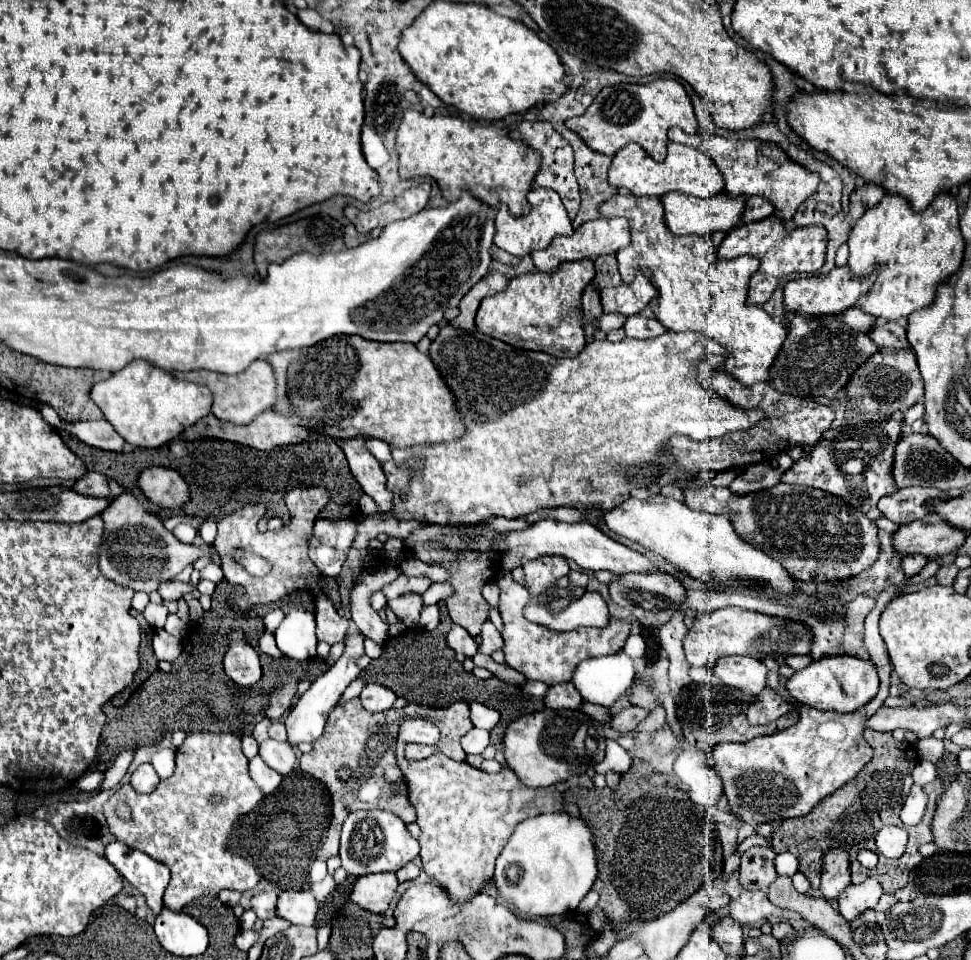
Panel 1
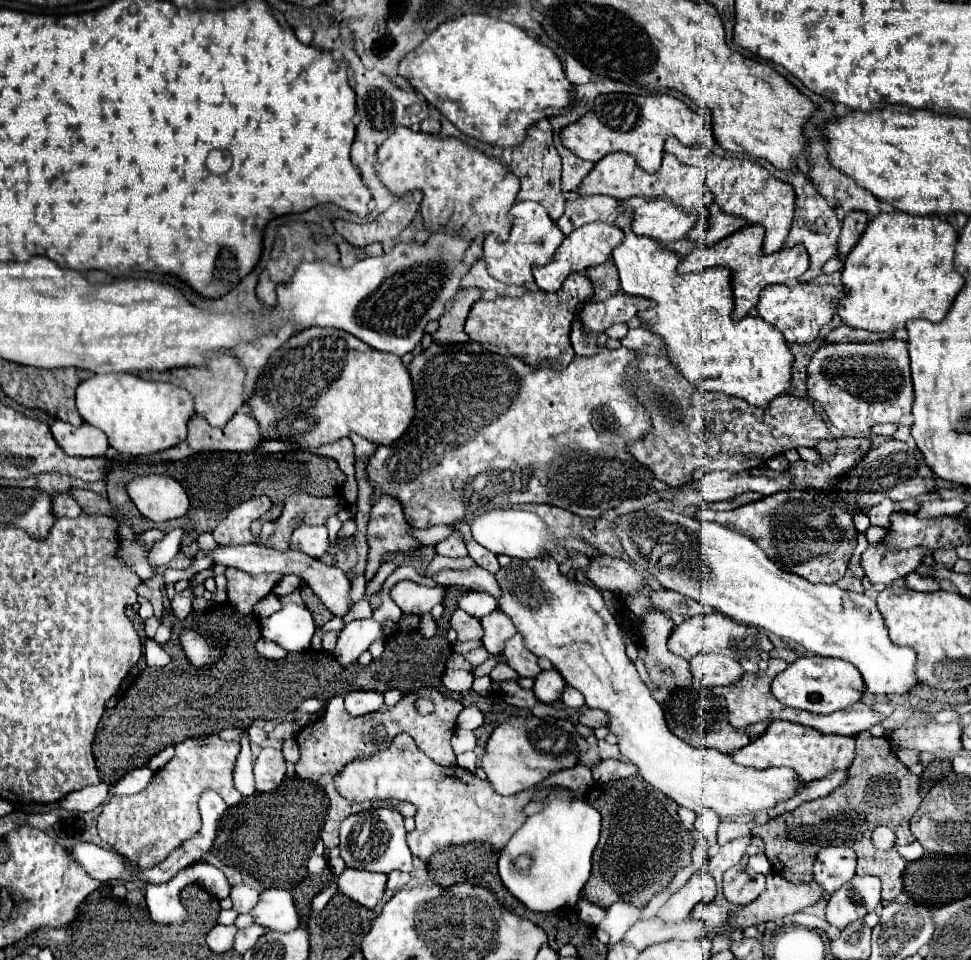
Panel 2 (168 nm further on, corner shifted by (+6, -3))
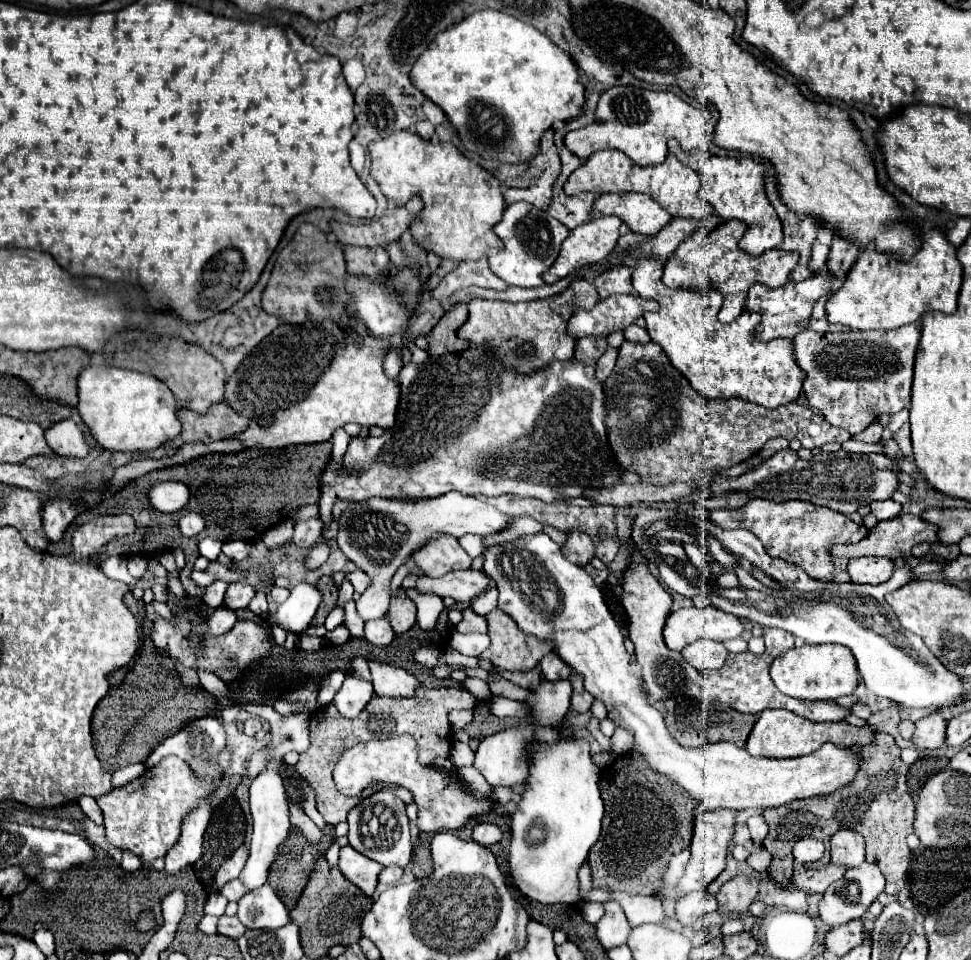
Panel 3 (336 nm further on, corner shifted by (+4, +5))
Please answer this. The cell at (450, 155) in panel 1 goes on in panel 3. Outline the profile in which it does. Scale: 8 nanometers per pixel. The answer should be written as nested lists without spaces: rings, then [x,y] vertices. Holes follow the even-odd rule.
[[[397,131],[381,141],[371,143],[369,153],[371,153],[371,177],[379,183],[383,195],[389,201],[393,201],[395,205],[405,205],[415,195],[423,199],[425,207],[419,213],[419,219],[411,223],[411,235],[419,247],[439,255],[441,259],[451,259],[451,261],[481,259],[491,249],[501,249],[501,239],[493,233],[493,227],[503,217],[503,207],[505,207],[501,195],[501,183],[495,181],[493,175],[481,169],[477,163],[467,159],[463,153],[459,153],[455,145],[451,143],[433,145],[421,139],[417,133]]]

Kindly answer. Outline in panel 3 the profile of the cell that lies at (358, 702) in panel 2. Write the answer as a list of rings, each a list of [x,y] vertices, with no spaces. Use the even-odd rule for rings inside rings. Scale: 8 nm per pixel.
[[[347,677],[341,685],[341,689],[335,693],[333,697],[333,705],[337,707],[337,711],[343,715],[343,717],[357,717],[365,705],[373,699],[375,691],[373,691],[373,685],[369,681],[361,681],[361,679],[355,679],[355,677]]]

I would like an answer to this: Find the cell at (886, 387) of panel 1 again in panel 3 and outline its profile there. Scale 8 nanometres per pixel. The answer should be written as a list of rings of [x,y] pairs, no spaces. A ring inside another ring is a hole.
[[[905,325],[893,331],[845,331],[845,333],[817,333],[811,329],[793,337],[795,363],[805,371],[803,393],[809,407],[817,409],[827,423],[841,427],[851,435],[861,433],[883,413],[897,413],[911,403],[913,361],[921,339],[921,325]]]

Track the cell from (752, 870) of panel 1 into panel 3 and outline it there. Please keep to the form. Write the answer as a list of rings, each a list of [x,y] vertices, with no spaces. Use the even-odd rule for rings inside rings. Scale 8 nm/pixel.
[[[735,877],[727,881],[717,893],[719,913],[723,915],[743,915],[749,905],[757,899],[759,883],[751,877]]]

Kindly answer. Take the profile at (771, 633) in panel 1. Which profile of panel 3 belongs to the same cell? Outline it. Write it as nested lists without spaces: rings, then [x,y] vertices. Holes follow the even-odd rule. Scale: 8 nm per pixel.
[[[687,607],[669,613],[669,619],[663,627],[665,645],[673,651],[681,651],[685,645],[695,643],[697,639],[713,639],[713,641],[727,641],[741,637],[743,625],[741,621],[715,607],[699,609]]]

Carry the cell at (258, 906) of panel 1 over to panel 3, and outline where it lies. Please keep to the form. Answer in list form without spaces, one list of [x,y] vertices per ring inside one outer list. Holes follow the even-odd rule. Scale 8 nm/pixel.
[[[233,879],[233,881],[225,883],[225,885],[219,889],[219,893],[221,893],[227,901],[239,901],[239,899],[245,895],[245,887],[243,887],[243,883],[241,883],[239,879]]]

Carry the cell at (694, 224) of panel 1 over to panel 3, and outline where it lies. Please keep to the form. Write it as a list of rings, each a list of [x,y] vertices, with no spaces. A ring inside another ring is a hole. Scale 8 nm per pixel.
[[[643,193],[599,195],[597,203],[593,203],[593,215],[617,215],[633,233],[649,237],[671,221],[671,215]]]

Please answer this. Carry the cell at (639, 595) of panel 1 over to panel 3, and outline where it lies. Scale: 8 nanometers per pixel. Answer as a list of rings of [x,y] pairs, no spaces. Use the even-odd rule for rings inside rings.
[[[567,531],[567,541],[561,545],[561,553],[575,565],[587,565],[589,559],[593,559],[595,547],[591,537],[583,531]]]

